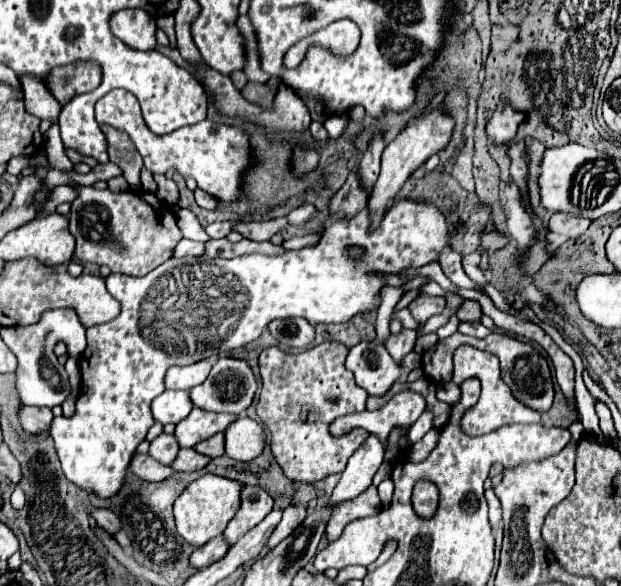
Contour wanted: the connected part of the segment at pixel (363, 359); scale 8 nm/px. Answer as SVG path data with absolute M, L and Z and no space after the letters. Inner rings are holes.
M361 341L355 347L349 349L345 367L355 375L355 381L359 387L363 387L369 395L383 395L401 375L407 375L409 371L413 371L417 365L421 363L421 355L417 355L415 351L409 353L401 365L397 365L391 355L387 353L387 349L379 343L379 341Z

